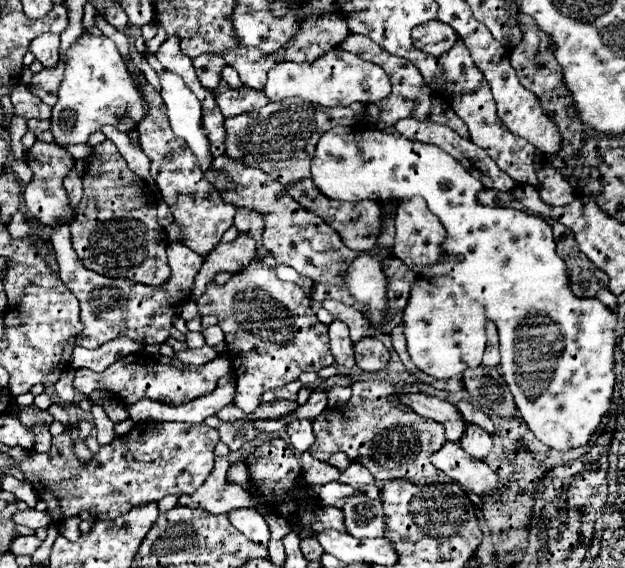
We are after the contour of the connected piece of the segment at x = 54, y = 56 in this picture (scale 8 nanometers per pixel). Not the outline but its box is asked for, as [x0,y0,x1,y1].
[30,34,60,68]

